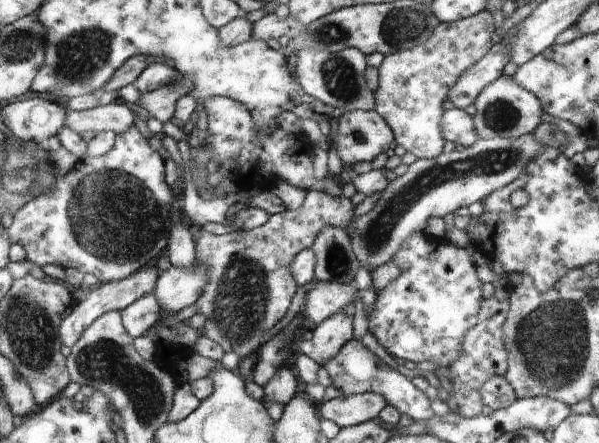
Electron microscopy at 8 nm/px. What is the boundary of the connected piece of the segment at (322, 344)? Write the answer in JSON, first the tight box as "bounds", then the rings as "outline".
{"bounds":[308,311,352,366],"outline":[[[345,311],[325,319],[317,325],[312,337],[312,351],[308,355],[318,365],[325,366],[341,349],[352,340],[352,317]]]}

